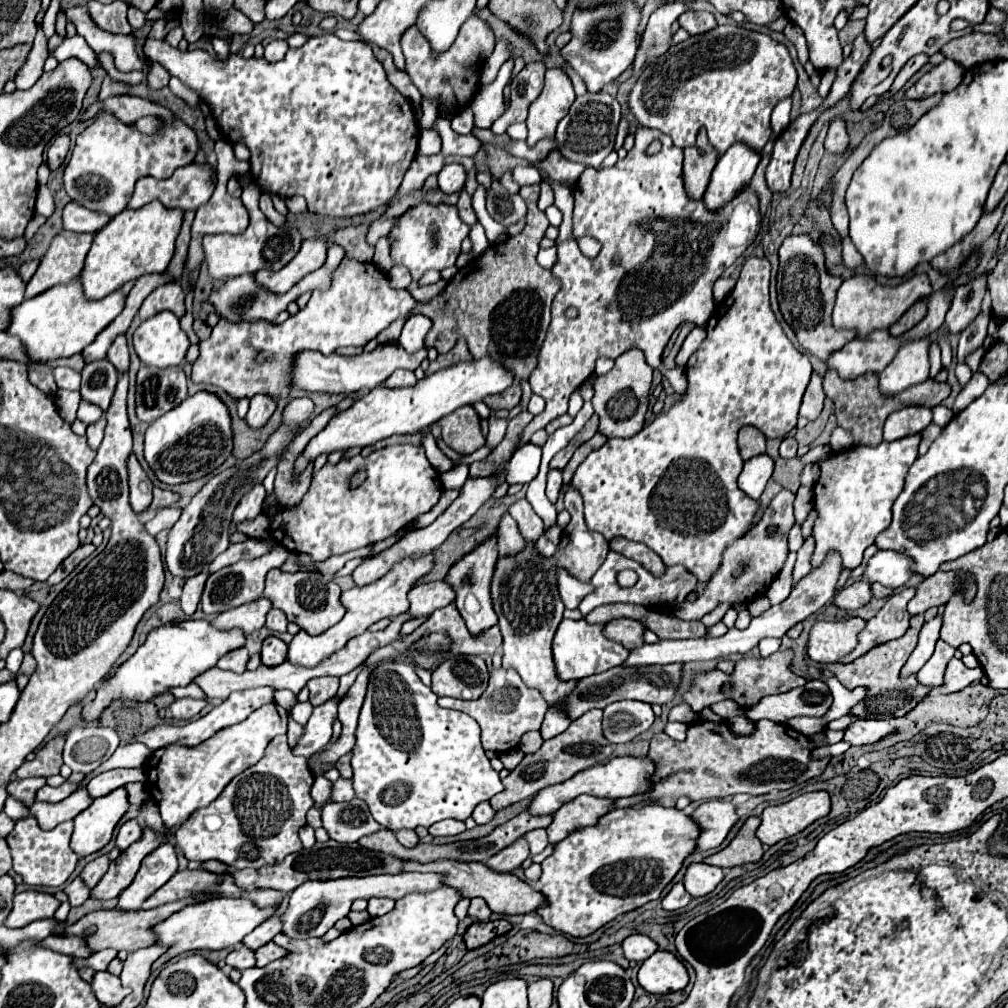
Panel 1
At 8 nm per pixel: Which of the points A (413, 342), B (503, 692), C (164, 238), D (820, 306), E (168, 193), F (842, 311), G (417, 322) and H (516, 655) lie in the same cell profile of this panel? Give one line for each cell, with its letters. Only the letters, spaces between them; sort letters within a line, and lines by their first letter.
A G
B
C
D
E
F
H

